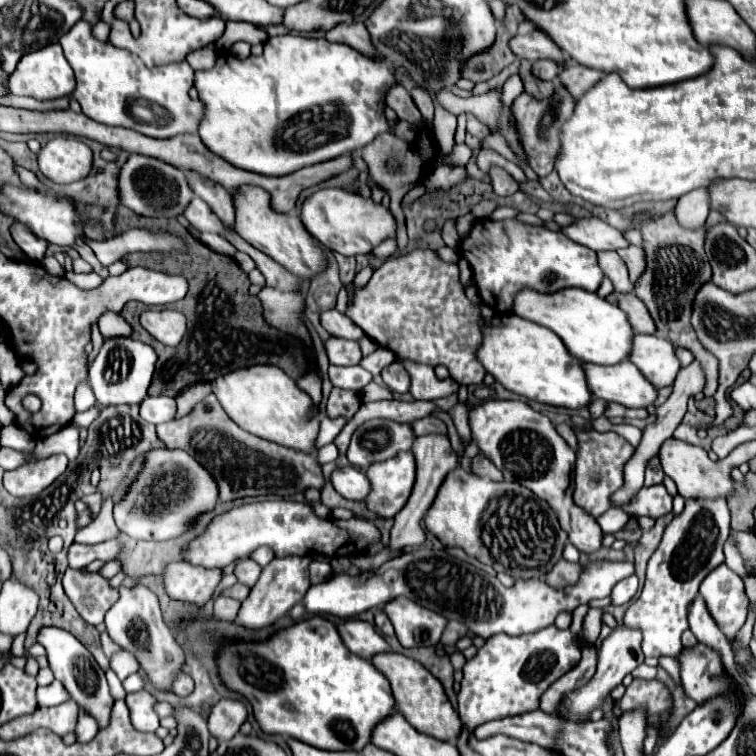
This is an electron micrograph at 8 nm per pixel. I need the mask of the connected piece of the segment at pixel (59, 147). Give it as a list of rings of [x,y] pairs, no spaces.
[[[57,136],[37,154],[39,170],[53,182],[67,184],[89,174],[93,156],[85,142],[75,136]]]

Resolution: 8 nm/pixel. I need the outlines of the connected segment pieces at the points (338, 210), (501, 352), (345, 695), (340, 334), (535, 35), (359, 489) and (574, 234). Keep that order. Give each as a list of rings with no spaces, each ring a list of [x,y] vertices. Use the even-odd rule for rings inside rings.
[[[325,188],[311,194],[301,206],[301,222],[305,228],[329,250],[335,250],[343,256],[367,254],[371,248],[379,246],[381,240],[395,236],[397,224],[393,214],[381,204],[373,204],[371,198],[359,194],[349,194],[341,188]]]
[[[497,314],[491,324],[483,328],[483,346],[477,352],[481,364],[507,390],[551,406],[569,410],[587,408],[593,394],[587,386],[583,362],[569,354],[559,336],[545,326],[519,318],[517,314]]]
[[[313,616],[309,620],[303,620],[303,622],[297,622],[293,624],[291,628],[287,630],[281,630],[277,632],[275,636],[271,636],[267,642],[263,644],[231,644],[231,646],[225,646],[219,654],[219,670],[221,670],[221,676],[223,676],[223,682],[227,684],[227,688],[231,690],[237,690],[241,692],[251,704],[253,704],[253,714],[259,722],[259,726],[263,728],[265,734],[281,734],[281,736],[289,736],[289,738],[295,738],[295,740],[301,740],[305,744],[311,744],[315,748],[321,748],[321,750],[361,750],[365,748],[367,744],[371,744],[371,734],[373,734],[373,728],[377,724],[381,724],[381,720],[387,720],[389,716],[397,714],[397,706],[395,706],[395,698],[391,694],[391,686],[389,686],[389,680],[371,664],[371,660],[365,660],[357,654],[353,654],[341,640],[339,632],[337,632],[337,626],[333,622],[329,622],[327,618],[323,616]]]
[[[327,310],[321,314],[321,326],[335,338],[345,338],[345,340],[355,340],[359,342],[363,338],[363,330],[353,324],[345,314],[337,310]]]
[[[533,26],[533,30],[525,36],[517,34],[509,40],[509,48],[513,54],[517,54],[519,58],[527,58],[531,62],[539,60],[539,58],[553,58],[553,60],[563,60],[565,52],[553,44],[553,40],[549,36],[545,36],[537,26]]]
[[[353,466],[339,468],[331,474],[333,488],[347,500],[365,500],[367,494],[371,492],[371,482],[367,476]]]
[[[577,218],[573,224],[561,228],[561,232],[569,240],[575,240],[577,244],[587,246],[595,252],[619,250],[627,246],[623,234],[599,218]]]

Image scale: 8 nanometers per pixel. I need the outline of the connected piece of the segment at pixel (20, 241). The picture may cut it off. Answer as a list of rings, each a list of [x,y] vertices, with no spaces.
[[[15,222],[11,226],[11,236],[15,240],[15,244],[35,262],[41,262],[45,258],[45,252],[47,252],[47,242],[45,240],[39,240],[35,234],[29,232],[29,228],[23,228],[23,224]]]

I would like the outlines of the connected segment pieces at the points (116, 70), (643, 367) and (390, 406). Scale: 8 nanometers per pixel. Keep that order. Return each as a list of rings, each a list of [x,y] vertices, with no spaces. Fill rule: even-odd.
[[[79,20],[65,36],[61,36],[61,46],[65,52],[65,58],[69,60],[71,68],[75,70],[75,78],[77,78],[77,88],[73,92],[73,96],[77,98],[77,102],[81,104],[81,110],[85,116],[89,116],[91,120],[97,122],[105,122],[109,126],[123,126],[123,128],[131,128],[135,132],[141,132],[145,136],[161,136],[161,138],[171,138],[177,134],[185,134],[185,132],[197,132],[197,120],[203,114],[203,104],[199,100],[191,100],[189,98],[189,90],[193,86],[193,68],[181,60],[175,64],[163,64],[157,66],[157,72],[153,68],[147,68],[145,62],[137,56],[137,52],[133,52],[133,48],[117,48],[113,46],[109,40],[99,40],[93,34],[93,24]],[[133,102],[143,102],[151,108],[161,108],[163,114],[157,114],[161,118],[157,118],[155,122],[143,122],[137,120],[131,114],[131,104]]]
[[[637,334],[633,338],[633,352],[629,356],[629,362],[633,362],[641,374],[657,388],[673,386],[673,380],[681,370],[675,346],[655,334]]]
[[[379,400],[379,402],[369,402],[369,404],[361,404],[361,408],[357,410],[357,414],[345,424],[345,428],[341,430],[341,434],[335,438],[335,444],[339,448],[341,454],[345,454],[347,446],[349,446],[349,438],[355,432],[355,428],[359,428],[359,424],[365,424],[367,420],[373,418],[383,418],[383,420],[393,420],[393,422],[411,422],[417,418],[427,416],[431,410],[435,410],[433,402],[403,402],[403,400]]]

